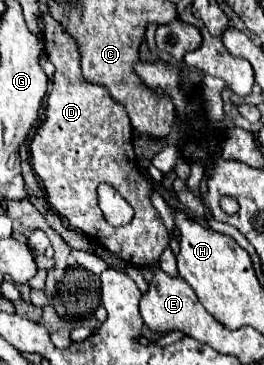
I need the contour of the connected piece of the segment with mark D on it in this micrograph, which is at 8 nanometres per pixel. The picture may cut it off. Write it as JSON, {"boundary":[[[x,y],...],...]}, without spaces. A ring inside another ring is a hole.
{"boundary":[[[46,19],[44,45],[56,73],[54,87],[46,99],[44,123],[30,141],[30,163],[42,181],[50,207],[72,227],[90,235],[96,243],[126,263],[134,267],[158,263],[162,251],[168,247],[168,231],[158,211],[150,205],[152,185],[136,169],[128,113],[118,101],[112,99],[106,87],[90,83],[82,77],[80,47],[54,19]],[[102,181],[110,183],[132,205],[132,223],[124,227],[112,227],[106,223],[96,203],[96,187]]]}

